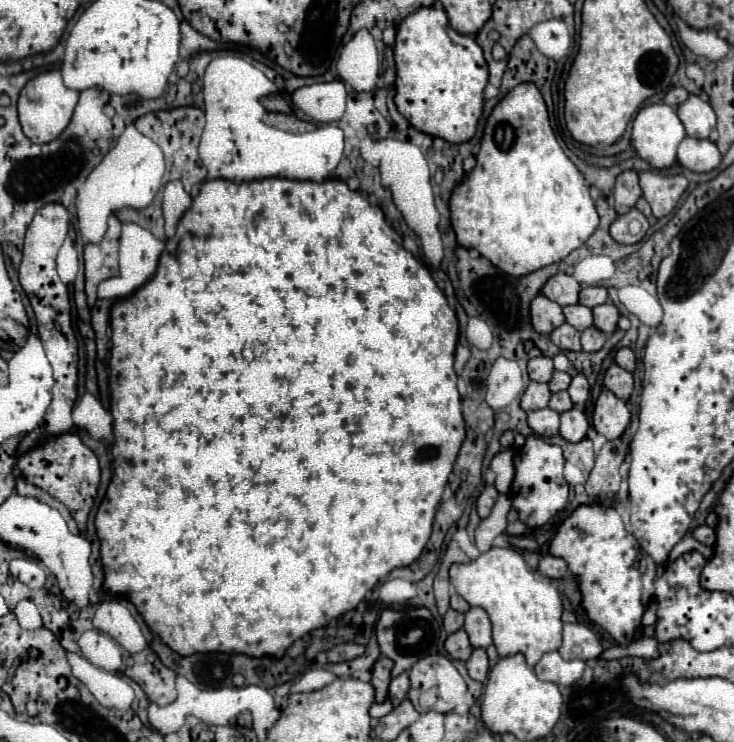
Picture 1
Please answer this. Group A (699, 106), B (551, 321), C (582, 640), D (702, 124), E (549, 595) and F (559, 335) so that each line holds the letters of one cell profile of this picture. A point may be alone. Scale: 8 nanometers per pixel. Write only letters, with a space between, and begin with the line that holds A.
A D
B
C
E
F

